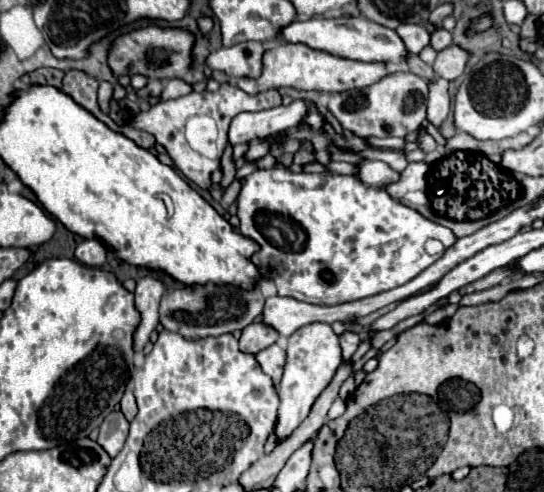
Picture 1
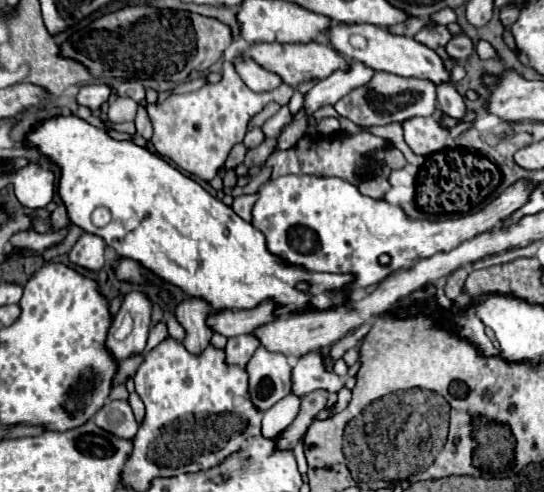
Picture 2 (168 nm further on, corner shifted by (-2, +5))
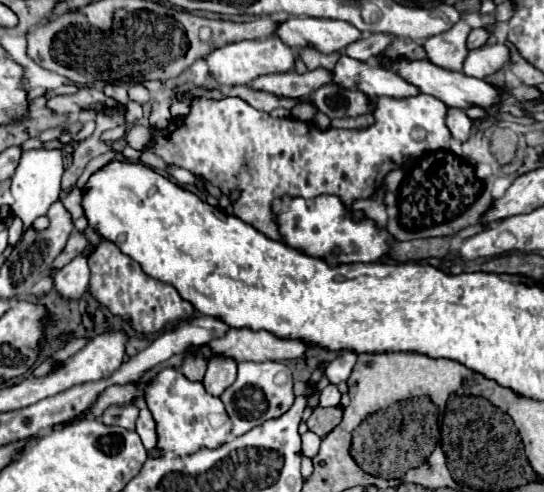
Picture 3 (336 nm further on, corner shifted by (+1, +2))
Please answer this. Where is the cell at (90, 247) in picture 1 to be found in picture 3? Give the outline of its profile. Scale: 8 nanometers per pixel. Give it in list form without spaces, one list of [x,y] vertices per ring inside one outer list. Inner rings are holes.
[[[82,254],[76,256],[62,270],[58,270],[58,274],[54,276],[56,290],[64,300],[78,300],[86,292],[88,280],[90,280],[88,258]]]

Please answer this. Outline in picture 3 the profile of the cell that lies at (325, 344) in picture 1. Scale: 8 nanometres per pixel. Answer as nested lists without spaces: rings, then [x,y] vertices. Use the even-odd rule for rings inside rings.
[[[328,384],[319,394],[319,406],[336,407],[340,404],[340,396],[342,394],[338,392],[338,388],[334,384]]]

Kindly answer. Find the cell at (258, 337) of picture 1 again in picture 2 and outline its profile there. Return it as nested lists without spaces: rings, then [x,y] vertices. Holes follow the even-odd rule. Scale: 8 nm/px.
[[[253,333],[229,337],[229,341],[227,341],[227,345],[225,345],[227,363],[245,367],[245,365],[249,363],[249,359],[251,359],[251,355],[255,353],[257,347],[259,347],[259,339],[255,339]]]

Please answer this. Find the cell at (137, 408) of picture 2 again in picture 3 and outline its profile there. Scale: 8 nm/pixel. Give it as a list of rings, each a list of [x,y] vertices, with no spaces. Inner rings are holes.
[[[142,408],[140,410],[138,422],[136,422],[136,432],[140,434],[142,444],[144,444],[144,448],[148,452],[150,450],[156,450],[156,422],[154,422],[152,412],[148,408]]]

